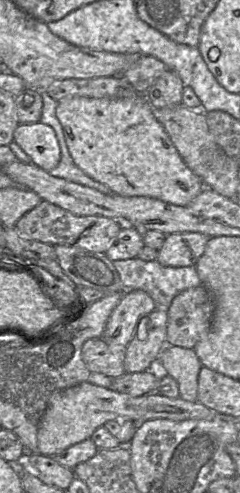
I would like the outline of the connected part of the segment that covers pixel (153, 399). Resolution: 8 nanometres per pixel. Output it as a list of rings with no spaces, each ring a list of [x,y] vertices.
[[[85,381],[56,391],[49,397],[37,429],[38,454],[45,456],[59,454],[70,446],[90,438],[97,428],[110,420],[130,419],[136,424],[141,424],[151,419],[172,421],[207,419],[213,418],[215,414],[217,412],[199,402],[189,402],[180,397],[169,398],[157,391],[134,397]]]

